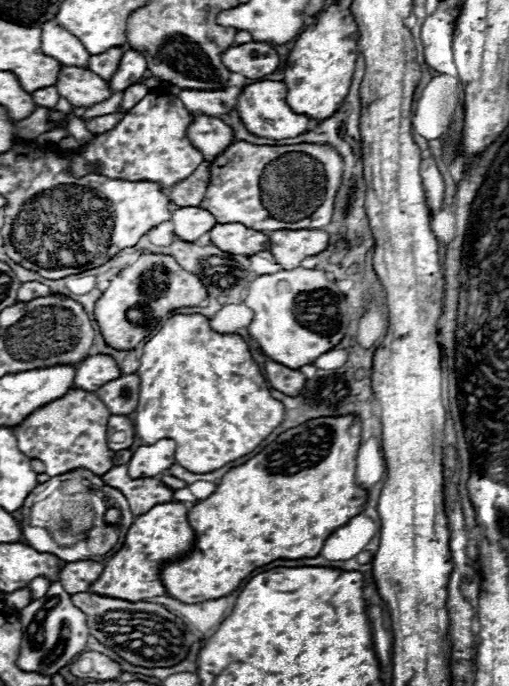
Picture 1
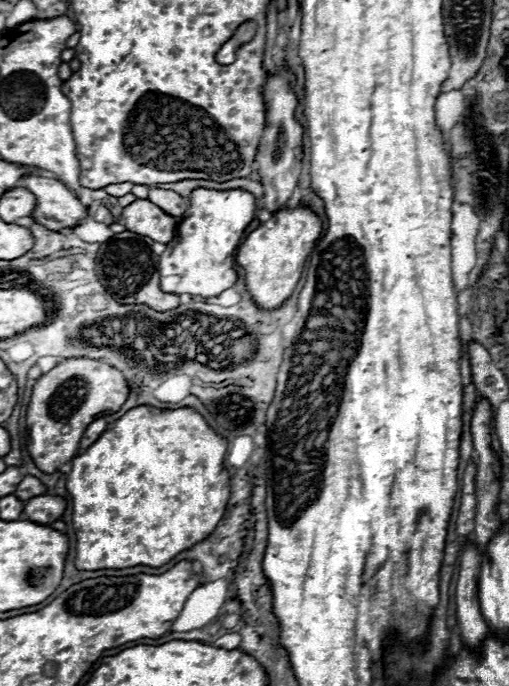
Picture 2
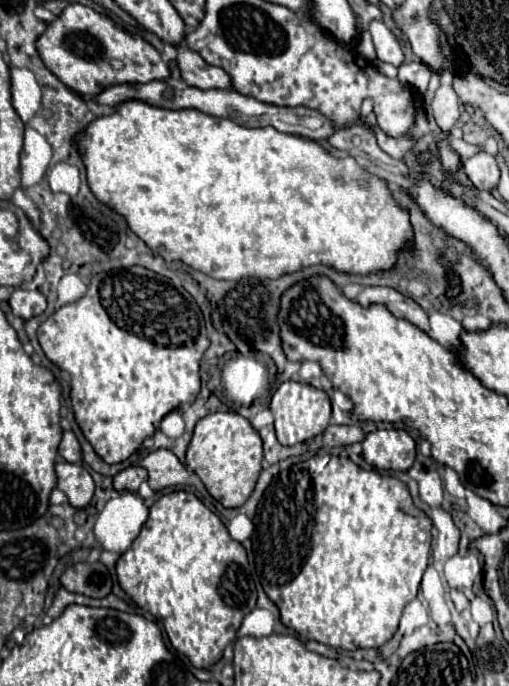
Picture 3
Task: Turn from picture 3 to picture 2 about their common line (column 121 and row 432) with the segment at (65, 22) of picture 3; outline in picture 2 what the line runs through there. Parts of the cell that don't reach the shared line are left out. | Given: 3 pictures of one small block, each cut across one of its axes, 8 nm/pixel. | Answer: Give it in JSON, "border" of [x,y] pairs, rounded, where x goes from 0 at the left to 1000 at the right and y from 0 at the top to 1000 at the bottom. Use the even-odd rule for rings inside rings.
{"border":[[[177,522],[122,525],[94,545],[79,548],[67,560],[51,601],[51,624],[59,636],[55,662],[67,671],[71,682],[90,691],[102,691],[126,673],[145,668],[157,656],[157,638],[165,627],[189,609],[196,609],[200,601],[232,601],[248,586],[251,571],[255,566],[228,536]]]}

